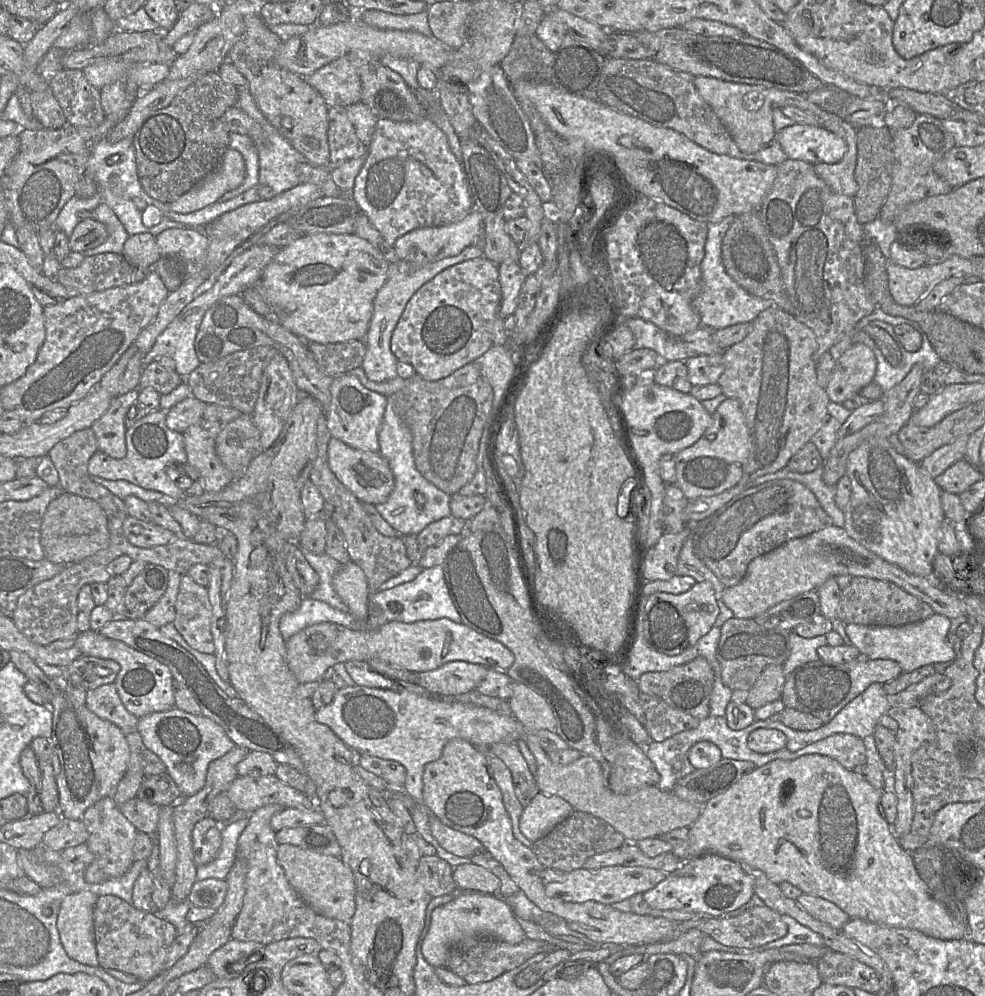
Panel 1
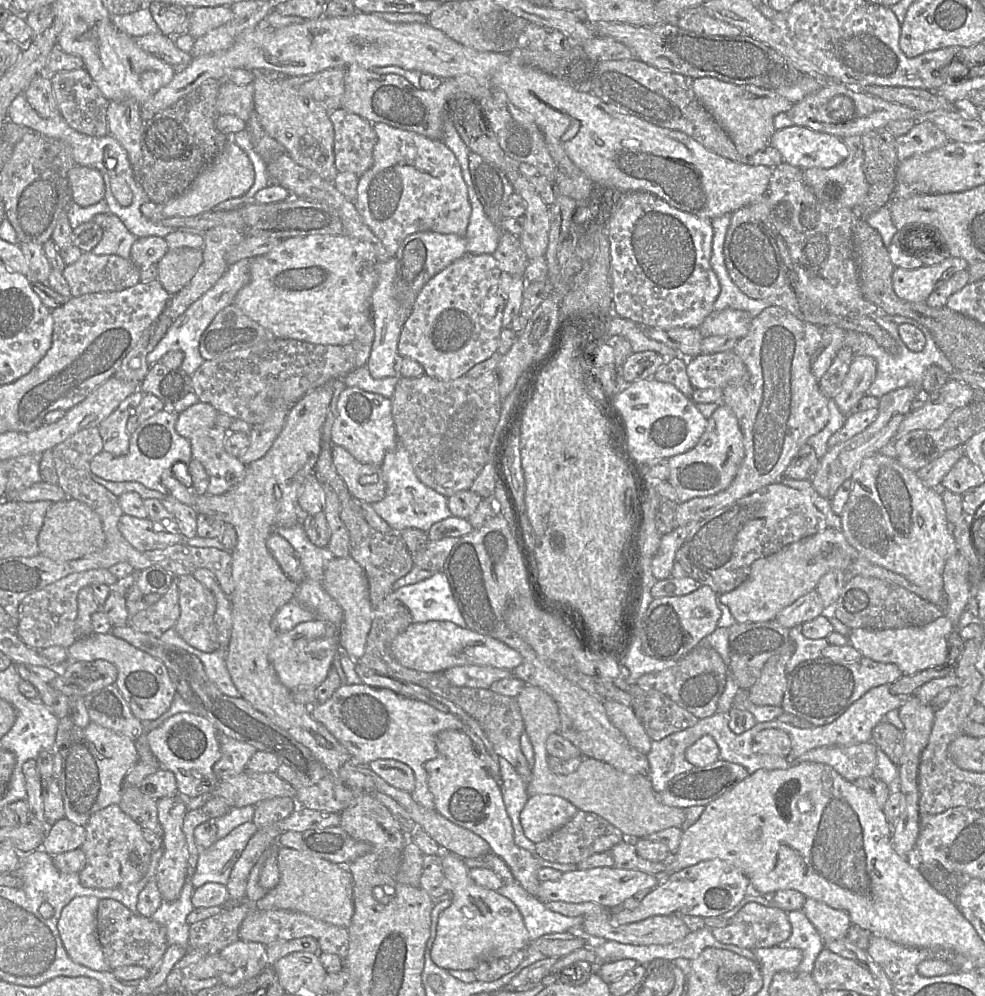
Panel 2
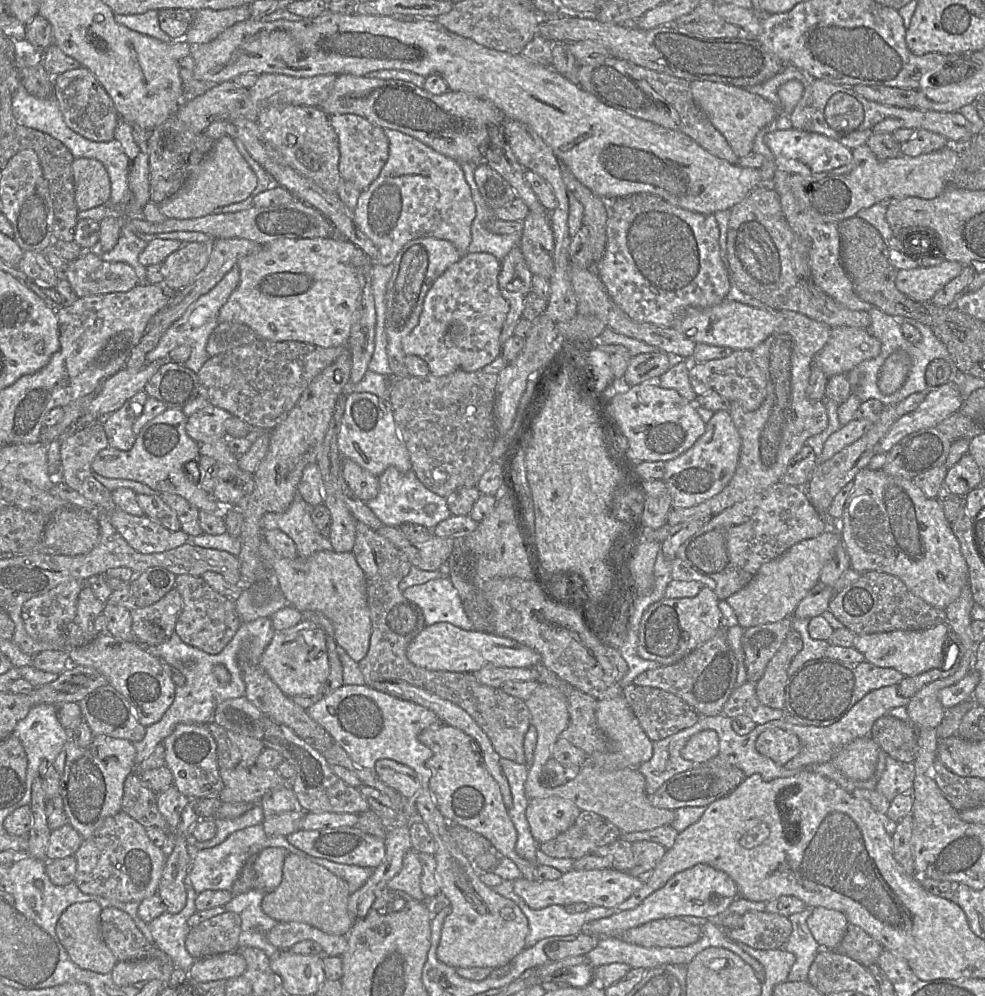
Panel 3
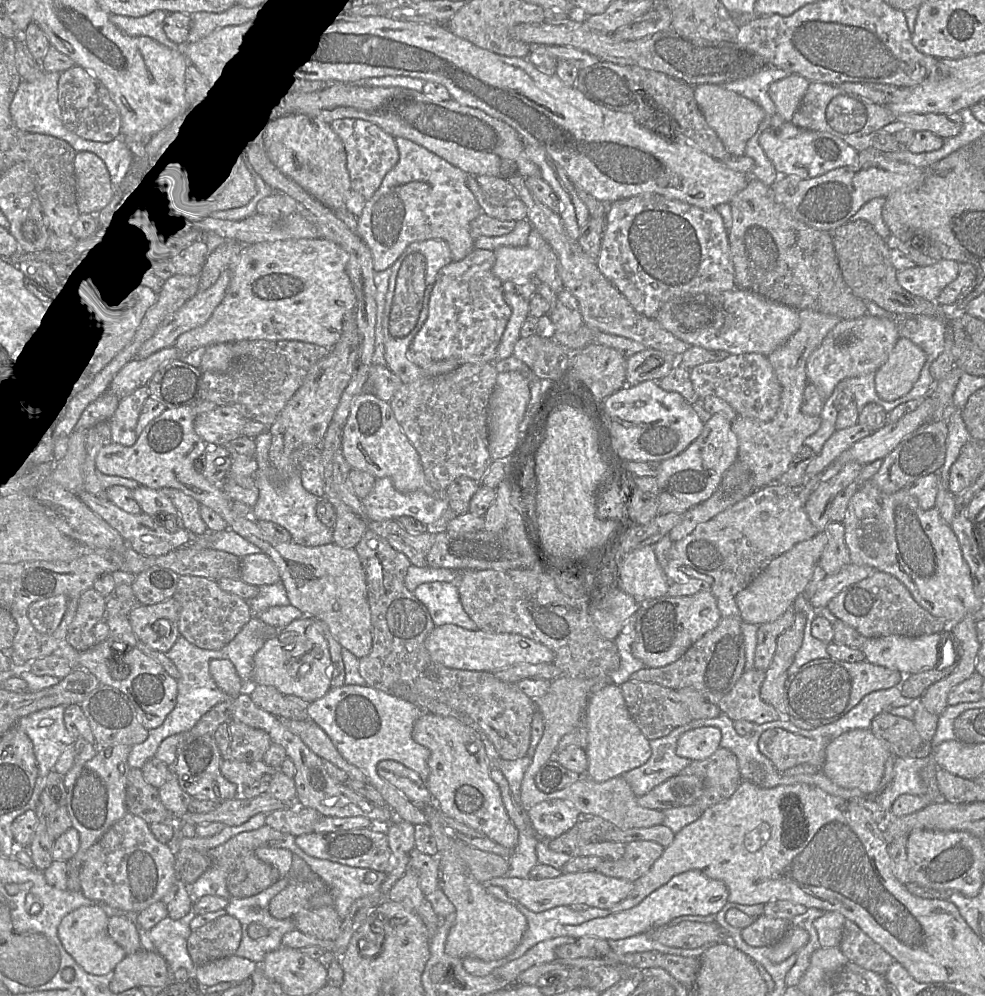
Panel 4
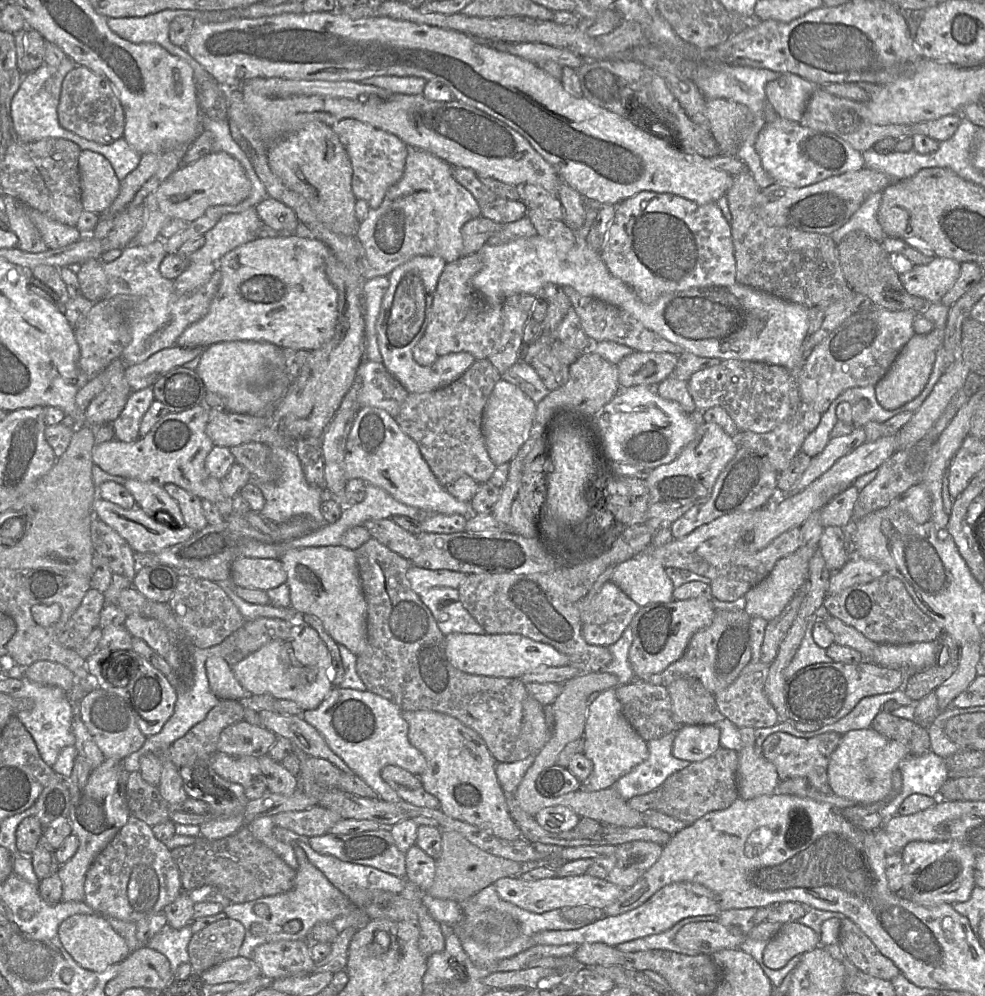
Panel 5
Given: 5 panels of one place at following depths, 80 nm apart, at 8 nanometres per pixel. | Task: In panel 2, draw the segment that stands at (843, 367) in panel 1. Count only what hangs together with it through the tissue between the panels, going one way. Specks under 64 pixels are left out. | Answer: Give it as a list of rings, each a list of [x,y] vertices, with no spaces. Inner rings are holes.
[[[865,355],[854,356],[841,390],[833,398],[843,414],[849,415],[857,402],[867,394],[876,374],[877,365],[874,358]]]

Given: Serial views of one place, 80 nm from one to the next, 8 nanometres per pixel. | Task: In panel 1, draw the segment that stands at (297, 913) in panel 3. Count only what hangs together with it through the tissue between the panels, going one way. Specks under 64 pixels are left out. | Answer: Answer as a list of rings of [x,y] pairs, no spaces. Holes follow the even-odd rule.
[[[279,844],[277,861],[290,885],[317,914],[350,925],[356,910],[356,885],[353,872],[340,857],[321,854],[292,844]]]

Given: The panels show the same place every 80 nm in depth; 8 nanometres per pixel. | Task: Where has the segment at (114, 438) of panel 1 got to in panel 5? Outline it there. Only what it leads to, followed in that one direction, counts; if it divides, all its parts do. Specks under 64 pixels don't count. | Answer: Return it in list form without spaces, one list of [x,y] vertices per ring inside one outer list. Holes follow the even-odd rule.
[[[151,387],[131,392],[123,410],[111,423],[114,438],[128,443],[136,441],[141,420],[154,400]]]

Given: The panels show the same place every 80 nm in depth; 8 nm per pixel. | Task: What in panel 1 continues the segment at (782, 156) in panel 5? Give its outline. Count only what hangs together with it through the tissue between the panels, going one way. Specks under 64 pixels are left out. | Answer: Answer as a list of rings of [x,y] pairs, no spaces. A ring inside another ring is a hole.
[[[795,123],[776,132],[789,159],[811,164],[836,163],[847,151],[846,142],[820,125]]]

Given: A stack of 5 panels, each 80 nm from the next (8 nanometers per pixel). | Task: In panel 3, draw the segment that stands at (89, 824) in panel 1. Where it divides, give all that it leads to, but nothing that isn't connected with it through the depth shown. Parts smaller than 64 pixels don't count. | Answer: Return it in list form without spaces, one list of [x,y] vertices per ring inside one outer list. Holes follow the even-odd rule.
[[[123,811],[105,819],[89,838],[84,839],[75,858],[77,870],[74,881],[83,893],[121,902],[141,902],[154,895],[166,862],[165,853],[149,839],[146,828]]]

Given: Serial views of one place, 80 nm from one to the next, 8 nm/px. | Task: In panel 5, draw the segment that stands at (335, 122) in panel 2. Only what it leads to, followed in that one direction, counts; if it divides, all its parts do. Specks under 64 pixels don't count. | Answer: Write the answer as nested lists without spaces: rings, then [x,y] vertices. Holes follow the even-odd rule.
[[[343,119],[334,124],[332,129],[339,137],[349,156],[353,170],[352,191],[356,199],[365,200],[370,209],[378,208],[382,204],[387,191],[394,186],[404,174],[408,146],[397,136],[356,119]]]

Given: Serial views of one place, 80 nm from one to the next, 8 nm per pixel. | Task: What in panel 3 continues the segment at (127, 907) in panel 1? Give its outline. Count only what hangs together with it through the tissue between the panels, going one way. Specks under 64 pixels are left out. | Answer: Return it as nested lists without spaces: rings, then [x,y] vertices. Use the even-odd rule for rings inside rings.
[[[102,908],[100,931],[118,962],[155,957],[156,945],[145,938],[133,919],[123,910]]]

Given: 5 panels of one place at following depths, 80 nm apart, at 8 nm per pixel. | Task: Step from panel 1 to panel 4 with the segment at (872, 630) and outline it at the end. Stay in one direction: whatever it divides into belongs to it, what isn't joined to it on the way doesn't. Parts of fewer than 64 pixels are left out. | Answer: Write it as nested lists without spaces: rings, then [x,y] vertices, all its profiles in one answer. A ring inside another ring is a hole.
[[[942,633],[919,637],[890,635],[867,638],[860,650],[869,663],[911,675],[937,667],[941,644]]]

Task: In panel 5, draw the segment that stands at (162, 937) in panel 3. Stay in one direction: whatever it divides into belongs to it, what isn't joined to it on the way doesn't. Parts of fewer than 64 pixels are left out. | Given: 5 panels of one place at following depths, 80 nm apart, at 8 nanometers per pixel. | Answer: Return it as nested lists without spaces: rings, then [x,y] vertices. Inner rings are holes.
[[[190,923],[181,929],[166,924],[149,940],[147,946],[168,959],[170,970],[174,975],[180,964],[190,961],[187,947],[192,935]]]

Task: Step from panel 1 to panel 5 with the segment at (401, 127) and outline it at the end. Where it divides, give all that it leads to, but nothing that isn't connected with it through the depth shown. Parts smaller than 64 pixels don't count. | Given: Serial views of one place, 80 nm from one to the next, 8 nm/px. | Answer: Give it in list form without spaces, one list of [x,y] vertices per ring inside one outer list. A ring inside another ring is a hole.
[[[408,147],[405,170],[402,178],[386,193],[382,204],[370,209],[365,220],[359,223],[357,238],[364,249],[363,280],[389,276],[398,266],[416,256],[438,256],[446,263],[462,257],[462,227],[481,215],[474,196],[453,176],[453,166],[437,156],[417,148]]]

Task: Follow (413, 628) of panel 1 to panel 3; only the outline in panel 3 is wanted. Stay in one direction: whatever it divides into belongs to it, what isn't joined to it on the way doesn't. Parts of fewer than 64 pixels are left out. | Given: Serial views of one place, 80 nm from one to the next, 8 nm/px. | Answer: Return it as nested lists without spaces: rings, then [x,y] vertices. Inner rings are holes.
[[[306,619],[293,627],[275,631],[259,664],[287,696],[318,698],[329,673],[326,633],[320,625]],[[448,622],[426,625],[408,645],[406,655],[416,666],[450,672],[472,673],[487,665],[528,668],[541,663],[541,655],[537,651],[511,638],[476,630],[466,631]]]

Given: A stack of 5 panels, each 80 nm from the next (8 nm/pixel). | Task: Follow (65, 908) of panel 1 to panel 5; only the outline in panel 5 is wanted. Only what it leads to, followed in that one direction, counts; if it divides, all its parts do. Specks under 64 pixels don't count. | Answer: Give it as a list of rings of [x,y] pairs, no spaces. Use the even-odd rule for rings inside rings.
[[[74,914],[66,918],[58,928],[59,939],[65,950],[84,969],[103,972],[110,965],[120,963],[130,953],[126,941],[100,914]]]

